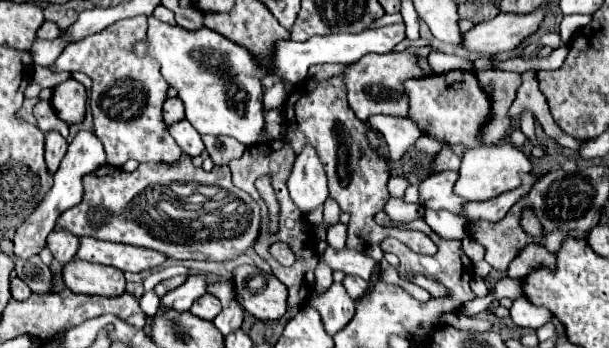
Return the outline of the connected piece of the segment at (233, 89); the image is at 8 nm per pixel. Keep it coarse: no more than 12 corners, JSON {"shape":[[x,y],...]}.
{"shape":[[150,17],[162,65],[200,135],[262,133],[256,59],[212,29]]}

